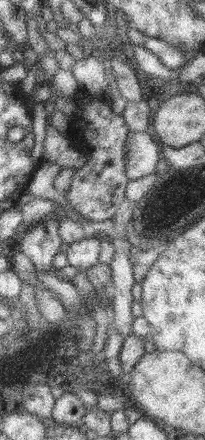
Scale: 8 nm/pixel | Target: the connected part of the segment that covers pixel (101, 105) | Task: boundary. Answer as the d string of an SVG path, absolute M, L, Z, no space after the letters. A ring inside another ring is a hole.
M83 93L75 96L79 102L79 114L72 120L66 138L83 152L86 162L76 168L70 187L64 194L68 205L78 212L78 216L92 222L102 222L112 219L125 199L129 182L125 172L125 143L130 130L121 116L111 110L110 101L104 97Z

